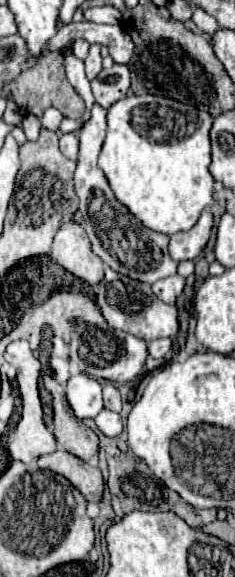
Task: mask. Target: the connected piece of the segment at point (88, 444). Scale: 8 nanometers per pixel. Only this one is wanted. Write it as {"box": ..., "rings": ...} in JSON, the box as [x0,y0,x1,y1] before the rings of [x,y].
{"box":[43,374,99,462],"rings":[[[49,374],[43,376],[43,382],[45,382],[45,388],[53,394],[53,412],[55,412],[53,434],[57,438],[57,446],[61,450],[67,450],[69,454],[89,462],[99,450],[97,434],[91,428],[87,428],[73,414],[73,410],[67,402],[67,396],[65,396],[65,386],[61,386]]]}

